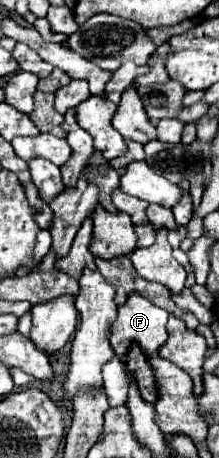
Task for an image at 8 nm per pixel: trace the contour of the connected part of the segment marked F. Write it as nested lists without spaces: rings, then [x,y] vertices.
[[[133,292],[127,298],[127,304],[119,306],[117,310],[117,320],[111,326],[111,346],[115,350],[115,354],[121,358],[129,352],[131,344],[139,344],[141,350],[147,356],[153,356],[159,352],[159,348],[167,342],[169,334],[167,334],[167,320],[169,320],[169,312],[155,306],[153,302],[149,302],[145,296]]]

